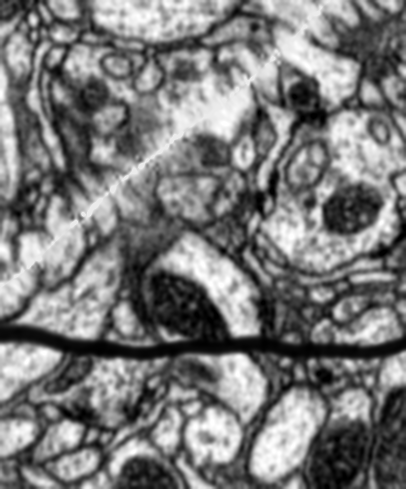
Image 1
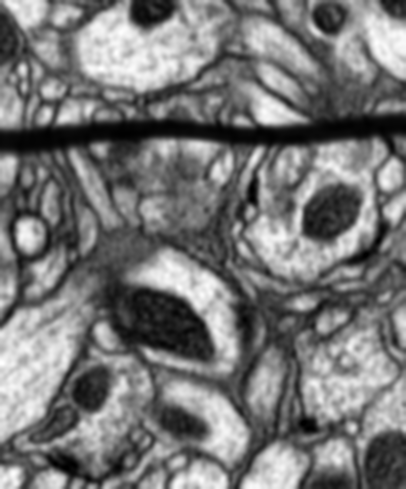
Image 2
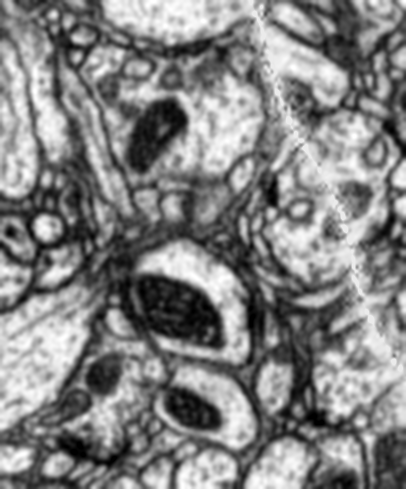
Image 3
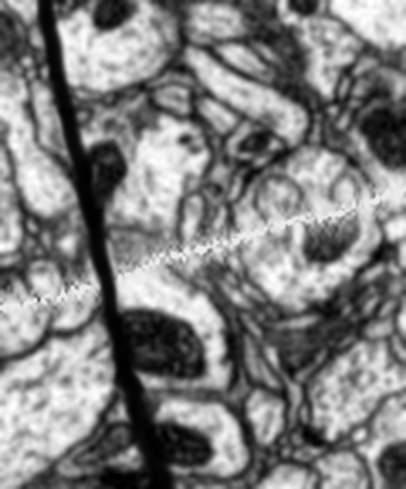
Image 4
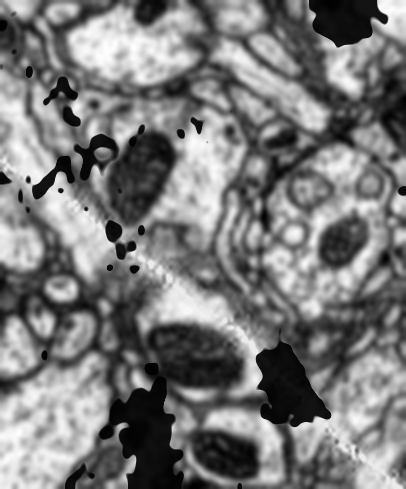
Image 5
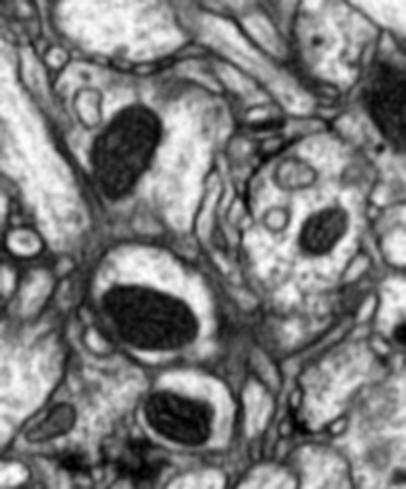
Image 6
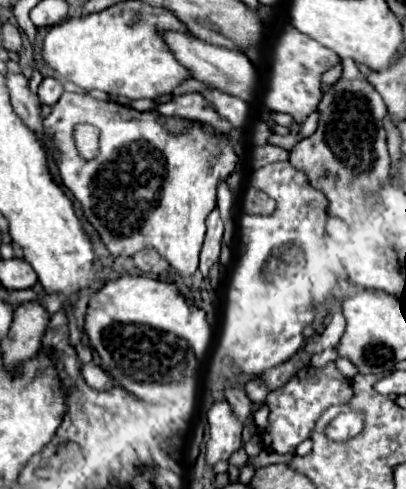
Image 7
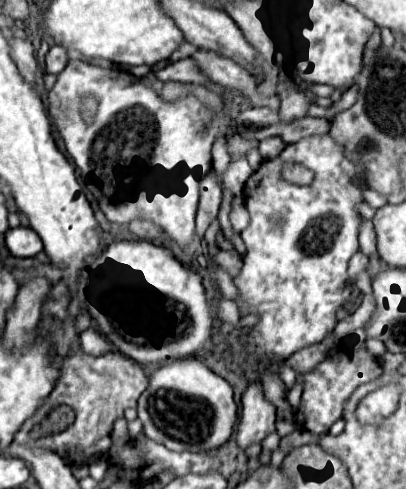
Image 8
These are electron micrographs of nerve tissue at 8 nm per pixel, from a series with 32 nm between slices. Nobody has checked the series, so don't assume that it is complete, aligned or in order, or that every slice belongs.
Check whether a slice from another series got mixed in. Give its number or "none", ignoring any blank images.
none

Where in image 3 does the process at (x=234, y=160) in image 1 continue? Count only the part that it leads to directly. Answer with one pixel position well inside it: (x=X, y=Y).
(x=242, y=175)

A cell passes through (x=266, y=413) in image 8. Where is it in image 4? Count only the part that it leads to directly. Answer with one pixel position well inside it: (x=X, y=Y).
(x=265, y=411)

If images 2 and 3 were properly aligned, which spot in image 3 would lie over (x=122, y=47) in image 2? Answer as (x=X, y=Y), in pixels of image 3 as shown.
(x=154, y=1)

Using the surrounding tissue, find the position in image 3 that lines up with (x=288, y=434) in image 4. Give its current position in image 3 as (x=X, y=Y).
(x=292, y=411)

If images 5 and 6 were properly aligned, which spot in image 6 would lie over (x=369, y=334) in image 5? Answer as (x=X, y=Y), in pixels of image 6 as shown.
(x=344, y=323)

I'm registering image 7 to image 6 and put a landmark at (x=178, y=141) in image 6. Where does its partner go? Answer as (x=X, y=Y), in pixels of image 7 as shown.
(x=186, y=177)

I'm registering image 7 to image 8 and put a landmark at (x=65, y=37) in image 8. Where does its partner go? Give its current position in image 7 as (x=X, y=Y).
(x=58, y=69)

